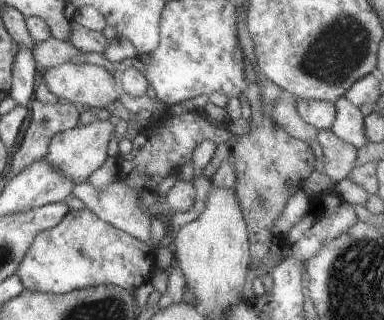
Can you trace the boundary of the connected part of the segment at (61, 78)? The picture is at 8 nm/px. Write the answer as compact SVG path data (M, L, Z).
M63 63L42 75L54 95L73 104L81 102L92 111L119 101L117 80L110 70L97 64Z

